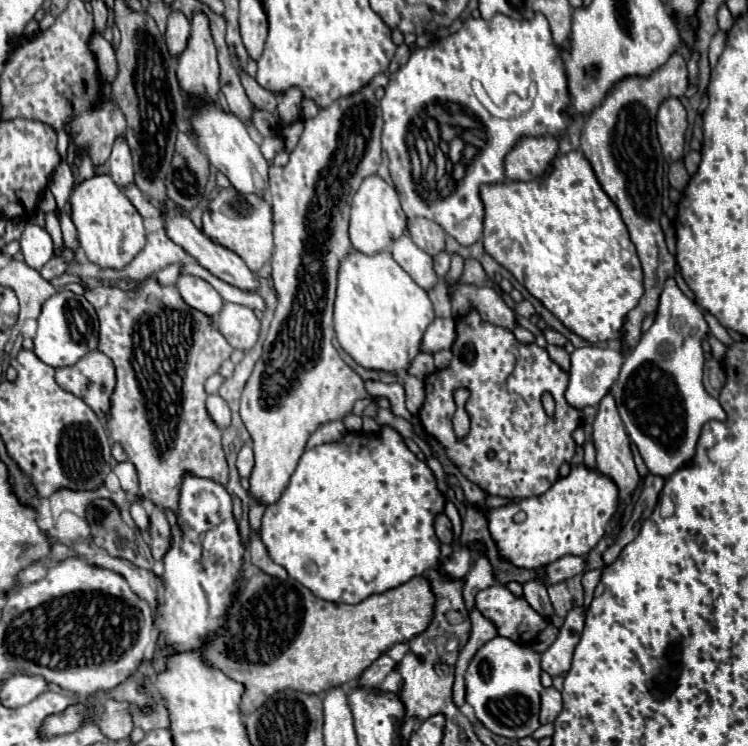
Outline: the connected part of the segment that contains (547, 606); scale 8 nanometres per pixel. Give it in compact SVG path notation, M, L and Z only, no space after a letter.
M533 578L533 580L529 580L529 582L523 584L523 596L525 596L525 600L537 612L541 612L547 618L551 616L553 608L551 608L551 602L549 602L549 596L547 596L547 588L545 588L545 584L539 578Z

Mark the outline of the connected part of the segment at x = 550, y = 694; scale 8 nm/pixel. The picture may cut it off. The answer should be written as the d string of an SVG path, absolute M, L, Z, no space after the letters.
M549 686L541 692L541 724L553 722L557 718L557 714L561 712L563 702L561 702L561 692L555 686Z

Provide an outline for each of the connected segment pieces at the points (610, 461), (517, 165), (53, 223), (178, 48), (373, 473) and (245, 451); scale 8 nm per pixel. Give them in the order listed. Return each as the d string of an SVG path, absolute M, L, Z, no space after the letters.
M607 394L599 404L599 412L597 412L597 418L593 422L593 442L595 442L595 448L597 448L597 466L595 468L601 474L609 476L619 486L619 504L621 504L621 508L615 516L615 522L619 522L621 512L627 506L631 492L639 484L639 472L635 468L633 454L631 454L631 448L629 448L629 438L627 438L627 432L625 432L625 426L621 422L619 414L617 414L617 406L615 406L615 400L611 398L611 394Z
M521 138L505 158L505 174L513 182L529 182L545 174L559 146L555 138Z
M55 212L45 214L45 230L51 234L55 242L55 252L59 252L63 248L63 238L61 238L61 228L59 228L59 218Z
M171 10L169 18L167 18L165 40L167 40L167 46L173 56L179 56L179 52L183 52L183 48L187 46L189 34L191 34L191 24L185 18L185 14L179 10Z
M381 426L381 430L377 434L365 434L365 432L345 432L341 440L337 442L329 442L329 444L319 444L311 450L307 450L299 462L297 468L293 470L287 488L283 490L281 498L273 504L267 506L263 520L261 520L261 538L269 550L269 556L273 562L277 562L279 566L283 566L291 578L295 578L297 582L301 582L303 586L307 586L315 596L325 598L329 602L345 602L345 604L357 604L373 594L381 594L385 590L397 588L401 584L405 584L407 580L411 580L413 576L421 576L425 570L435 568L439 562L439 542L433 530L433 514L437 514L437 510L445 510L445 502L447 498L443 496L443 492L437 488L435 476L431 472L431 468L419 460L405 444L403 436L393 430L391 426Z
M243 446L239 456L237 456L237 468L239 468L241 478L249 478L253 466L255 466L255 462L253 462L253 448L251 446Z

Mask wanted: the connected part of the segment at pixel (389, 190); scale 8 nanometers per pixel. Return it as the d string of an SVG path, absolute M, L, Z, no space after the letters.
M373 174L363 180L359 190L353 196L351 204L351 226L349 226L349 236L351 244L355 250L363 254L377 254L393 244L407 228L407 216L401 210L401 202L397 196L397 190L387 184L381 176Z

